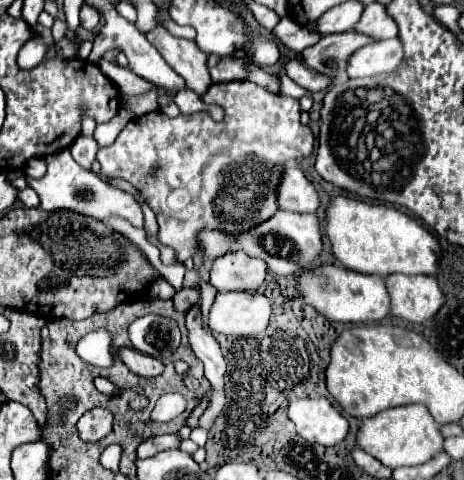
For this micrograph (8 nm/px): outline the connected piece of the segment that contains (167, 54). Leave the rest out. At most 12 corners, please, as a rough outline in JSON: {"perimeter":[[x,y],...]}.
{"perimeter":[[162,28],[146,38],[186,80],[204,96],[212,84],[208,56],[194,42],[174,38]]}

